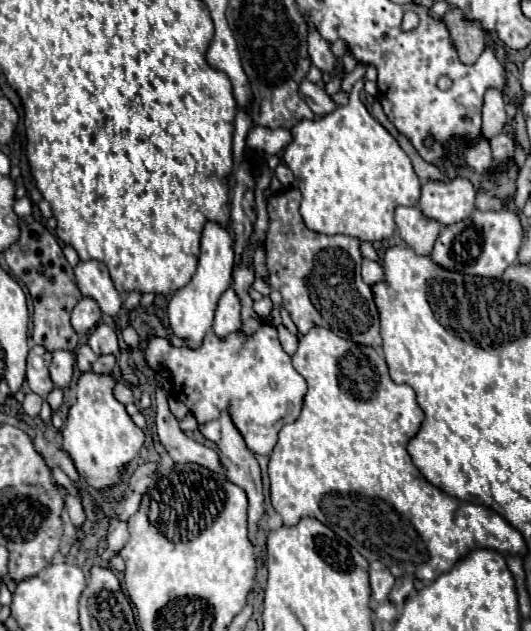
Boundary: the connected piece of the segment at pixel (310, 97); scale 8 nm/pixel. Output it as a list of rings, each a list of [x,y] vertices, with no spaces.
[[[306,78],[300,82],[300,94],[316,116],[324,116],[324,112],[332,112],[332,108],[336,108],[336,104],[328,98],[328,94]]]

